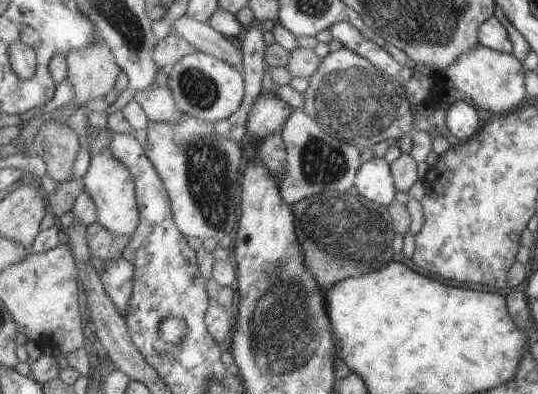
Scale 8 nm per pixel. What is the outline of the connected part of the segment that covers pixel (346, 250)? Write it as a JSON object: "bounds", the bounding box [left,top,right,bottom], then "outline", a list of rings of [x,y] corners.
{"bounds":[291,186,395,289],"outline":[[[354,186],[343,193],[326,192],[314,195],[291,205],[296,217],[296,230],[304,247],[305,262],[320,286],[331,289],[337,282],[350,277],[361,277],[380,270],[394,258],[395,223],[391,210],[372,199],[366,198]]]}

